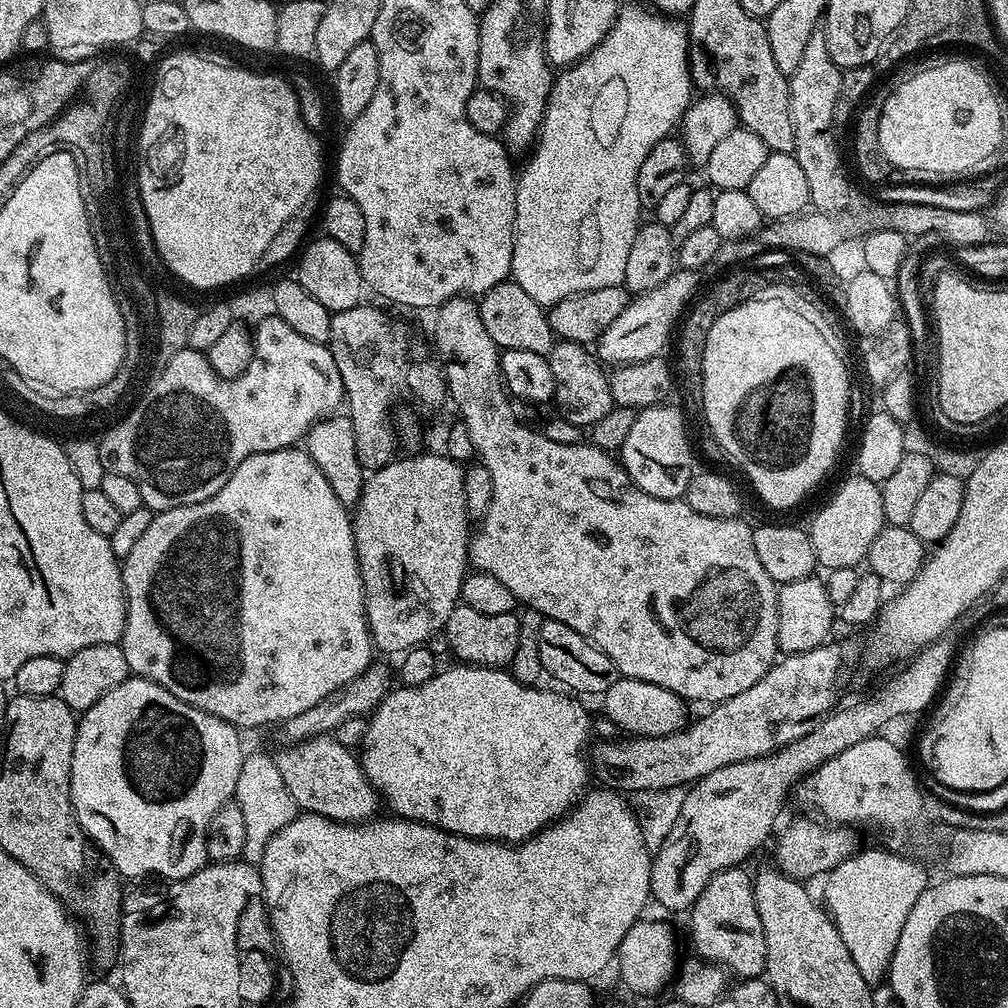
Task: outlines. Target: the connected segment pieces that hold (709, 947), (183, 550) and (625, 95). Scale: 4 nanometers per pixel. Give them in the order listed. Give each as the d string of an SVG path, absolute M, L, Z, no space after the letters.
M743 867L724 868L702 890L696 903L690 909L692 915L692 944L696 947L695 955L701 961L715 964L736 978L759 977L764 972L766 962L766 938L762 930L762 922L758 918L758 910L752 893L753 877L744 873Z
M300 446L279 448L273 452L254 454L250 458L243 460L238 466L238 470L234 470L234 474L230 474L226 486L222 486L222 490L218 490L218 494L214 494L197 504L183 504L165 512L155 513L150 522L150 526L143 532L142 538L136 543L134 550L130 550L130 554L123 557L122 560L124 597L126 598L126 622L124 623L124 632L120 635L118 643L120 649L126 654L129 673L133 677L149 680L166 690L170 690L170 694L174 694L174 698L178 698L182 702L186 702L206 714L216 716L219 720L225 720L238 730L245 730L244 728L260 728L263 724L272 724L271 726L279 725L281 720L289 720L290 718L294 718L294 714L302 714L302 710L310 710L310 706L314 706L314 702L322 702L322 698L326 698L326 694L330 694L330 690L339 690L344 684L349 684L351 680L358 678L358 674L362 674L362 670L366 670L368 665L373 663L374 656L372 656L372 652L374 653L374 645L372 642L372 633L368 630L368 615L364 613L364 580L360 576L360 567L358 566L358 558L356 557L356 543L354 542L354 534L352 533L352 522L353 517L350 515L349 509L334 494L334 490L330 486L326 474L322 474L320 467L311 460L307 451Z
M632 4L621 7L612 24L612 28L602 38L601 42L588 56L575 64L565 67L555 77L552 92L548 95L548 109L544 112L544 120L540 124L539 133L534 141L534 147L527 157L528 165L524 173L519 173L516 185L516 230L512 237L512 270L511 279L534 302L551 306L562 298L571 296L573 292L585 292L586 290L598 290L606 286L623 285L626 274L626 258L630 255L630 246L634 242L636 229L642 223L641 201L642 194L636 185L636 179L641 179L640 167L650 154L652 147L659 140L665 139L672 127L679 125L684 118L684 112L694 99L694 81L692 70L688 67L688 30L679 19L669 18L663 14L657 14L647 7Z

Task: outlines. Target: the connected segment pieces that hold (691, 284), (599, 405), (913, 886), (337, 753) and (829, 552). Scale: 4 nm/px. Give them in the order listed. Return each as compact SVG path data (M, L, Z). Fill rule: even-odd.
M680 268L673 270L666 282L654 286L654 290L633 295L622 314L618 314L618 318L614 318L614 322L610 322L610 326L606 326L599 340L595 341L595 355L605 365L615 365L617 362L632 364L636 360L649 360L651 356L660 356L660 347L667 342L671 332L673 335L686 305L697 295L696 279L697 273Z
M560 340L553 343L552 351L548 353L547 358L550 362L550 370L554 370L556 383L554 404L560 407L566 423L577 424L578 427L587 429L594 422L606 418L614 411L608 381L609 373L585 345L575 344L573 340Z
M877 846L865 852L864 849L857 851L856 855L827 873L824 882L826 911L838 926L838 934L842 934L850 958L854 958L854 966L858 966L858 974L862 974L870 986L876 986L879 980L881 983L887 977L902 926L906 926L914 902L918 902L924 889L929 887L930 880L920 862Z
M332 734L315 736L312 740L285 747L288 749L278 756L282 782L286 782L286 790L290 790L297 809L341 824L371 821L379 813L376 811L382 808L382 797L362 774L359 759L353 753L351 756L344 752L336 738Z
M853 474L821 506L820 513L812 520L810 535L817 565L821 569L824 567L824 570L856 568L863 565L870 550L870 542L878 538L885 526L880 485L865 476Z

